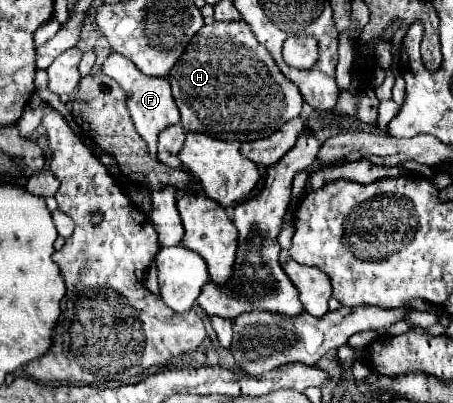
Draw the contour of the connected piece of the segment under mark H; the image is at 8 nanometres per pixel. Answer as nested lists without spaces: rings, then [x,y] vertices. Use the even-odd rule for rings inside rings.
[[[210,22],[206,24],[194,40],[188,44],[184,54],[178,58],[168,74],[176,106],[182,116],[182,126],[186,132],[200,132],[214,136],[218,140],[258,140],[280,130],[282,124],[296,118],[302,110],[302,94],[294,82],[290,82],[270,58],[268,50],[256,42],[250,34],[250,26],[242,22]]]

